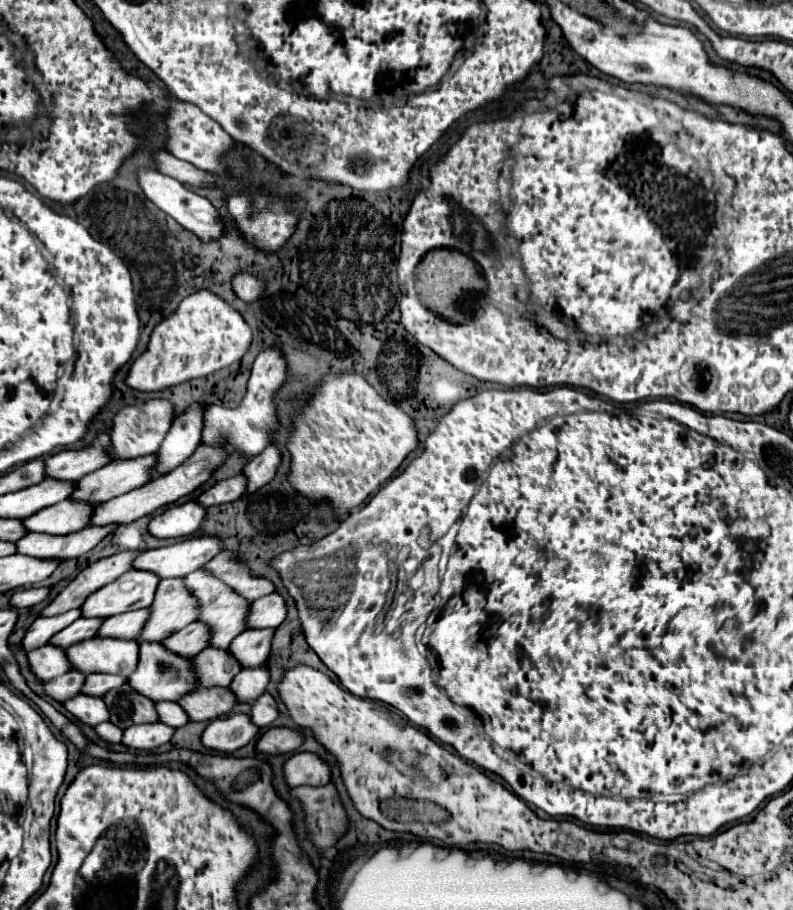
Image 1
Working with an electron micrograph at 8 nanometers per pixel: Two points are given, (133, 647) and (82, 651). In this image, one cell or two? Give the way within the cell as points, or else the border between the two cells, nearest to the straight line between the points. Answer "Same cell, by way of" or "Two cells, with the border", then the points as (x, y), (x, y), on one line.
Same cell, by way of (107, 649)

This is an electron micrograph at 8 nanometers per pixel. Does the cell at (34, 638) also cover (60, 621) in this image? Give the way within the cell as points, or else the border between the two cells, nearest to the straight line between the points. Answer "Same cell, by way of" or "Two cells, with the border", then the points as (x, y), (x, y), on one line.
Same cell, by way of (46, 628)

